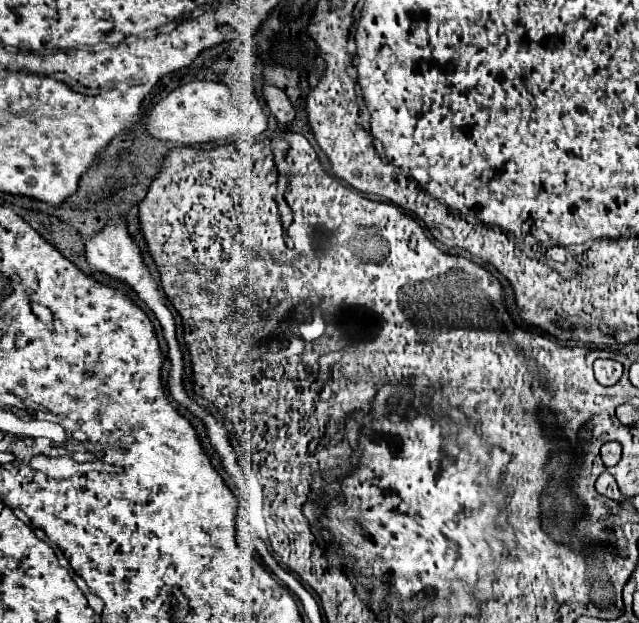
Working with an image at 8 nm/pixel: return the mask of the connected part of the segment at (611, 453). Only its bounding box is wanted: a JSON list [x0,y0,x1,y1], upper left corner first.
[602,441,622,463]

